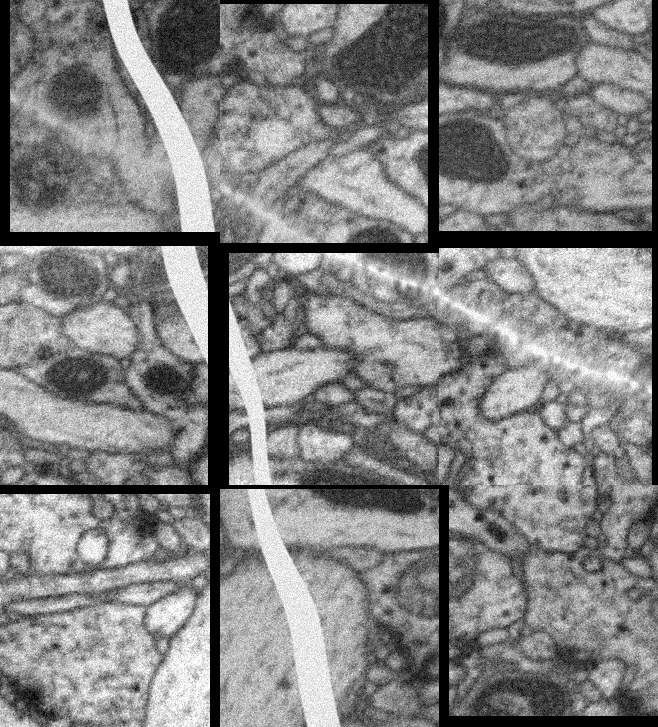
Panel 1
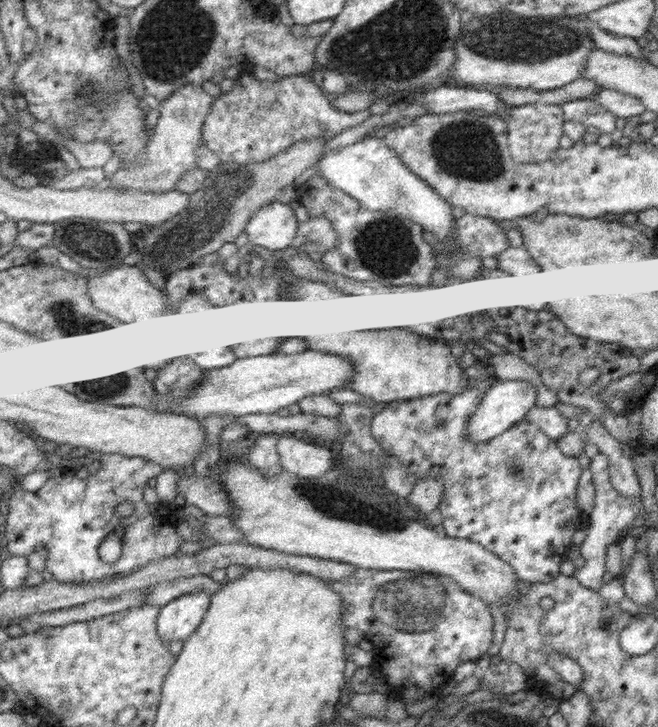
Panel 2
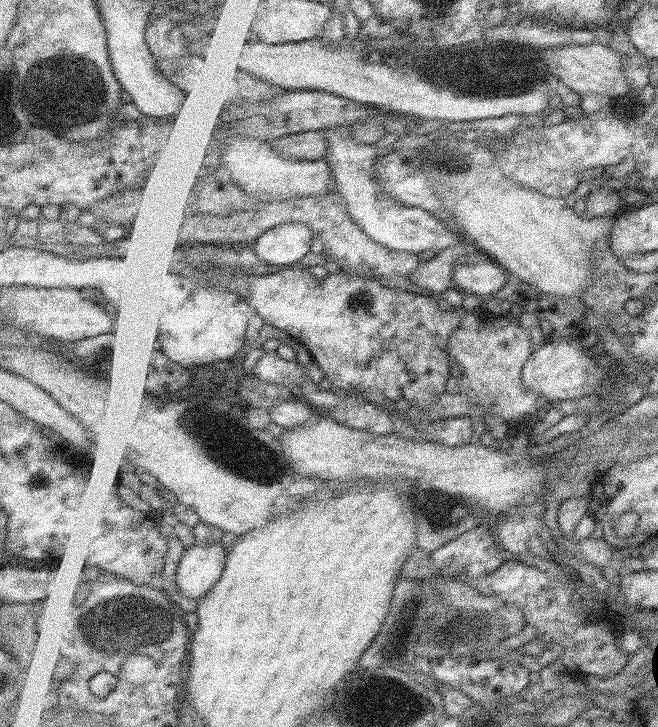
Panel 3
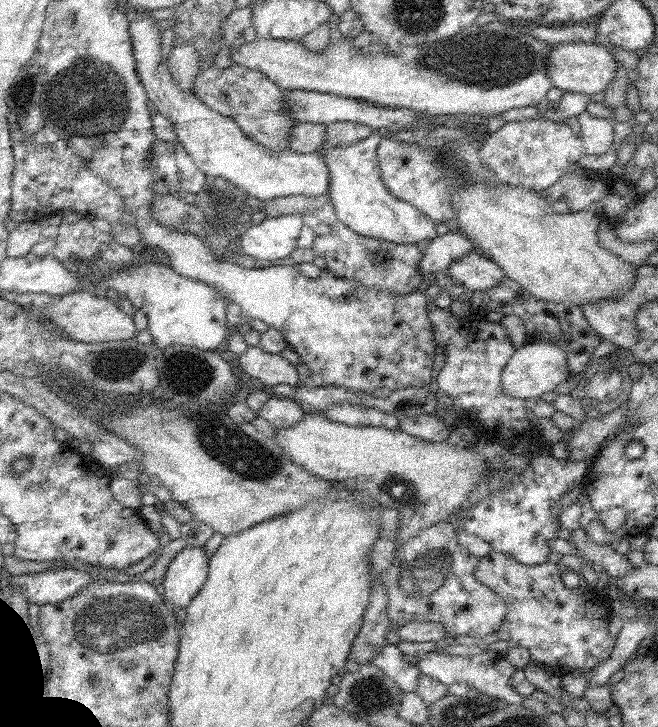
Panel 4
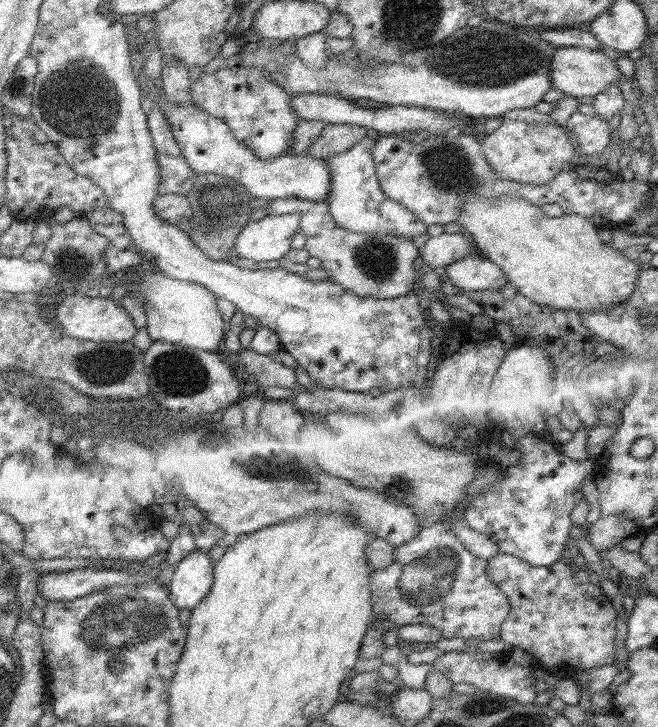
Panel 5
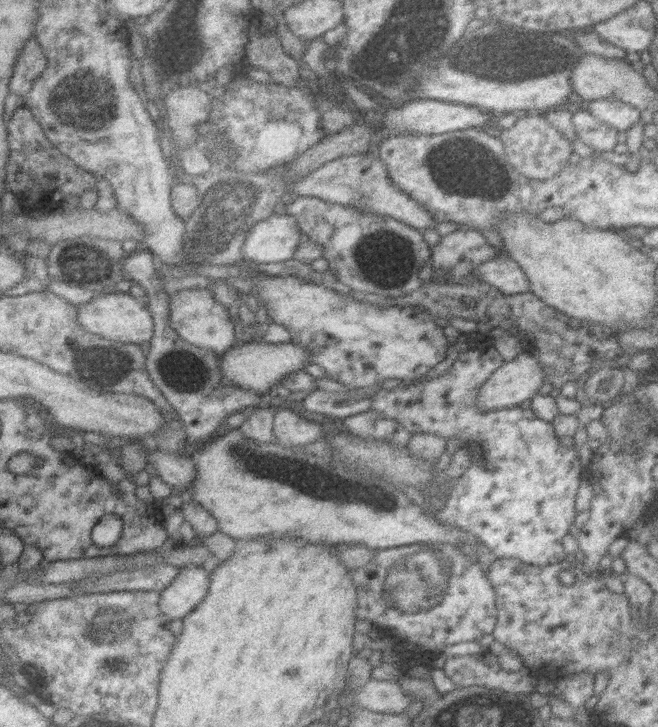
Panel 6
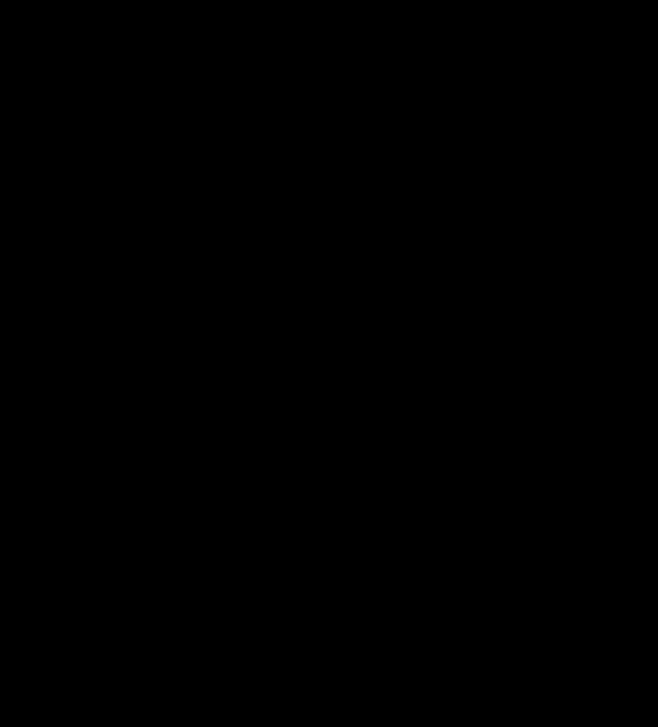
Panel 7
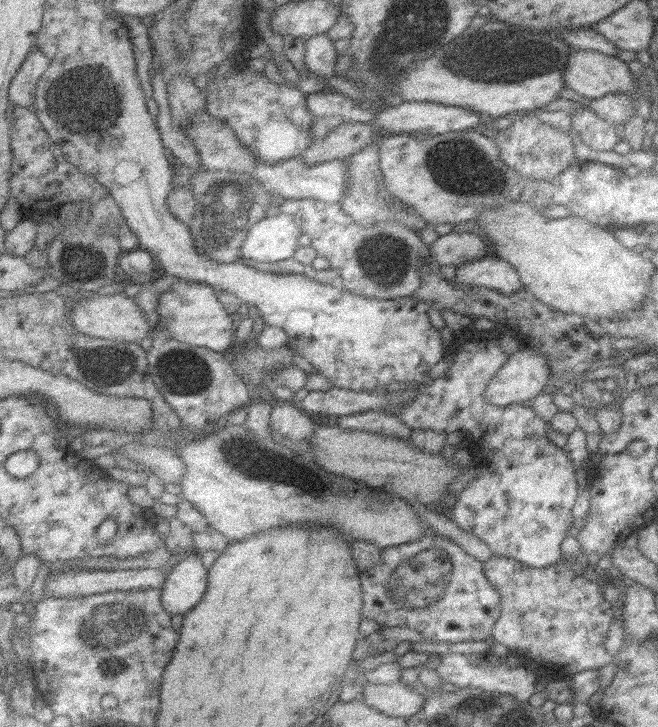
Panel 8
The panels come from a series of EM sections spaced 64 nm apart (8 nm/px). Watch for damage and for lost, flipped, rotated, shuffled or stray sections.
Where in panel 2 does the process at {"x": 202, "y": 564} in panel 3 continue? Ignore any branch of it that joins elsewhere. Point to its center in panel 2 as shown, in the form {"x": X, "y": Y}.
{"x": 179, "y": 620}

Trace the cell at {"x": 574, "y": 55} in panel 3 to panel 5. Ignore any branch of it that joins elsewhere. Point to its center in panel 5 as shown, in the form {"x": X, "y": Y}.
{"x": 583, "y": 73}

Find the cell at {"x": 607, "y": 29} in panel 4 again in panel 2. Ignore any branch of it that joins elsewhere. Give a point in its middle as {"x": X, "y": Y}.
{"x": 630, "y": 18}

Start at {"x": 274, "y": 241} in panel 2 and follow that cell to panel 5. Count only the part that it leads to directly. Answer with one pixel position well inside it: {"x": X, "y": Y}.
{"x": 270, "y": 239}

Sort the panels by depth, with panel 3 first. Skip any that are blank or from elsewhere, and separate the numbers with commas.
3, 4, 5, 8, 6, 1, 2

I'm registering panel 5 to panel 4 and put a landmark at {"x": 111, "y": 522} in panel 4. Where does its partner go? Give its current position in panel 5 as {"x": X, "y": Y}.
{"x": 117, "y": 521}

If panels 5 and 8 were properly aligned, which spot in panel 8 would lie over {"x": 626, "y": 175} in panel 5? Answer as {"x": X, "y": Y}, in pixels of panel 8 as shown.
{"x": 632, "y": 174}

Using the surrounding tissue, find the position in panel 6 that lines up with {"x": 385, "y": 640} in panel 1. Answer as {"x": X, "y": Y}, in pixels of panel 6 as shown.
{"x": 366, "y": 638}

